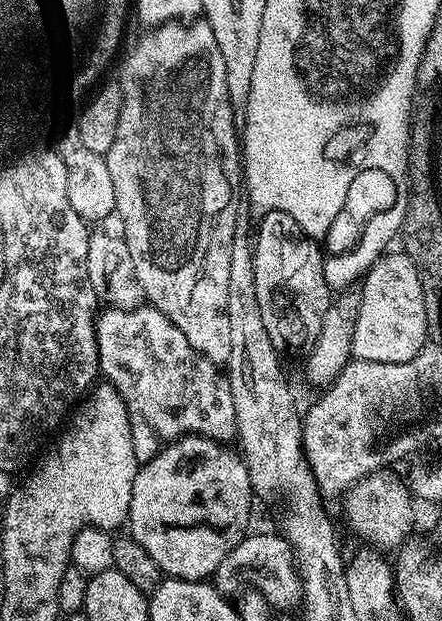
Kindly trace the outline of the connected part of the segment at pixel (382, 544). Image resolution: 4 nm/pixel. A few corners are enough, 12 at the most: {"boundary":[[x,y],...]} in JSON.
{"boundary":[[387,468],[342,495],[362,541],[394,551],[412,537],[411,487]]}

